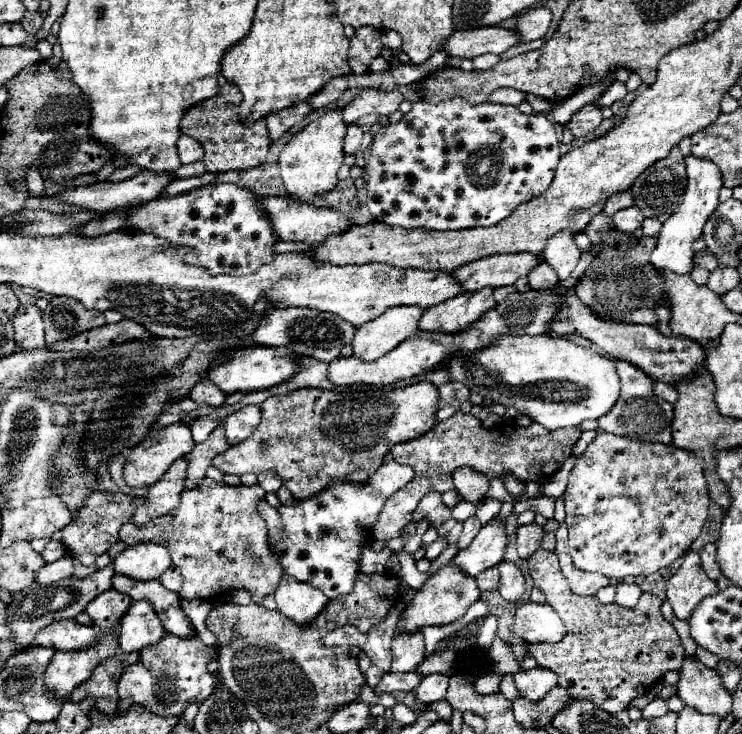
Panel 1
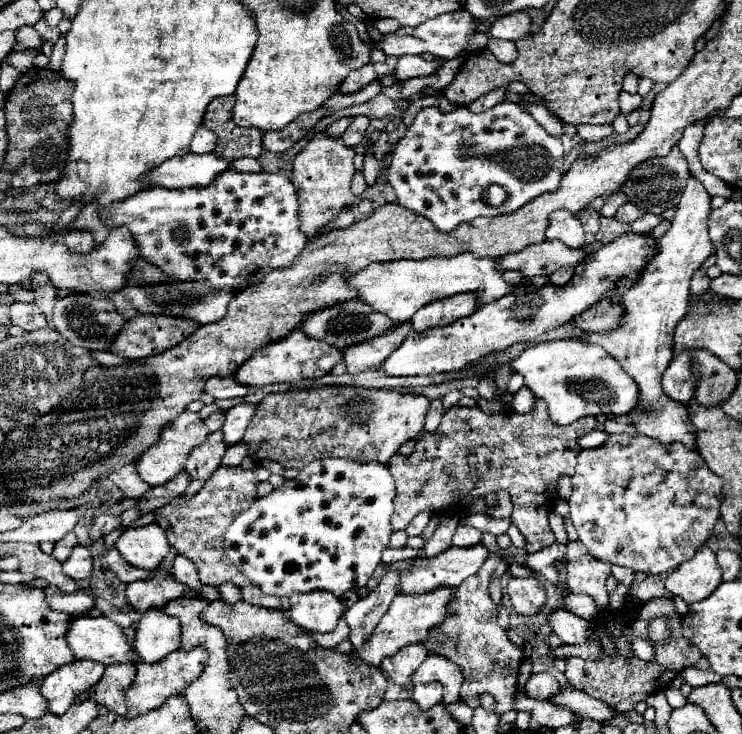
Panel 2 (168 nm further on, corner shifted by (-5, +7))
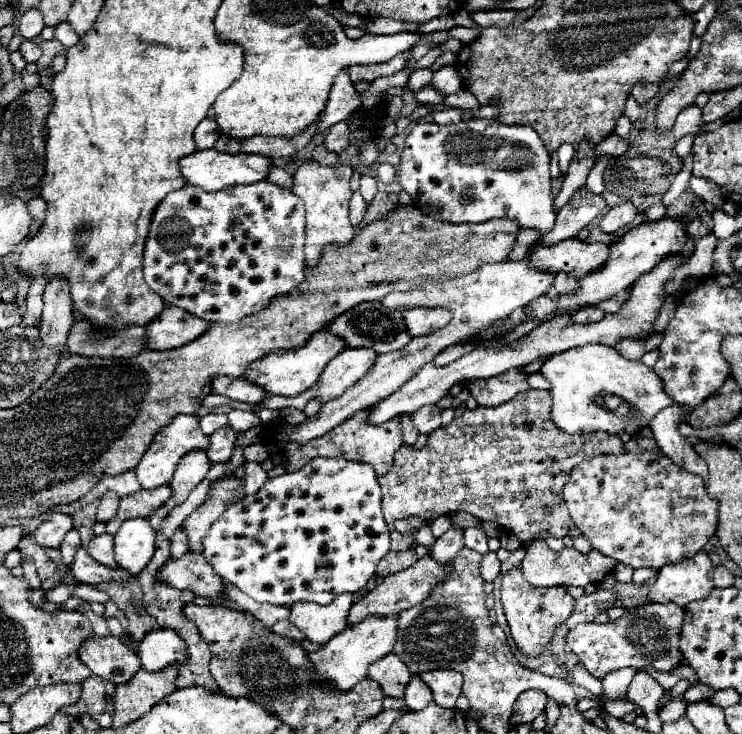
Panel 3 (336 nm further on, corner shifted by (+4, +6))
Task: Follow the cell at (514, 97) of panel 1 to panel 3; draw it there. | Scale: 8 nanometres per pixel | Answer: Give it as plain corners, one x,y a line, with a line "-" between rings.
444,108
436,114
432,114
432,120
436,124
456,124
462,120
462,110
460,108

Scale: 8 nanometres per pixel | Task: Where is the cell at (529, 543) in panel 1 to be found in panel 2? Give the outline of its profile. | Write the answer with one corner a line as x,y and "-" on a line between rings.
535,399
535,409
519,415
513,411
499,411
499,413
485,413
479,407
451,407
445,415
441,425
437,427
435,433
423,433
417,439
415,451
411,455
393,455
389,461
391,475
397,485
397,495
393,501
395,513
391,519
393,531
405,529
415,515
429,511
433,515
447,515
447,513
459,513
459,509
469,507
471,499
487,495
487,493
497,493
497,491
507,491
513,501
513,515
511,523
523,533
529,547
527,553
537,553
549,545
555,543
555,535
549,527
549,509
547,503
553,505
557,497
557,481
561,475
573,475
575,473
575,463
577,455
581,453
581,447
577,443
579,437
585,433
593,431
597,425
595,417
587,417
587,425
567,425
559,427
557,423
551,421
545,401

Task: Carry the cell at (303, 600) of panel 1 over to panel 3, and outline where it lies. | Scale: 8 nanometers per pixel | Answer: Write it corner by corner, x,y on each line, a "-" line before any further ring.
340,594
330,604
296,602
290,606
290,622
298,626
310,642
326,644
332,636
348,626
348,610
352,608
352,594

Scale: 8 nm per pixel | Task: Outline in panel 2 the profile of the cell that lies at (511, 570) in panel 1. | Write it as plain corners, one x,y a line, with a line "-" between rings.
511,579
507,585
507,595
515,613
531,617
537,615
545,605
545,589
537,579

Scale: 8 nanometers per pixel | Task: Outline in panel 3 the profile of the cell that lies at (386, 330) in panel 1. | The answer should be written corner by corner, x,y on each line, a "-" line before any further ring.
346,348
340,352
320,376
318,398
322,402
328,402
342,396
344,390
354,386
364,374
374,368
376,356
378,354
368,348

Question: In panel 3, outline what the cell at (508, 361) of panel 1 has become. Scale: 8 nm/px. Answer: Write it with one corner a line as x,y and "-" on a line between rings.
588,344
550,356
542,364
540,374
552,386
550,418
568,434
596,430
636,434
636,430
646,428
662,408
672,406
672,398
664,394
662,382
652,368
644,366
640,360
624,358
614,346
606,344

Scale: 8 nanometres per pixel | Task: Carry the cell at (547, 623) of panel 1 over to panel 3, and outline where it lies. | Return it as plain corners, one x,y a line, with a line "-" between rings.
650,602
634,608
632,612
624,614
616,622
578,624
566,634
566,644
588,668
588,672
600,680
608,672
624,666
632,666
636,670
654,666
656,670
668,672
682,662
682,654
680,654
682,616
684,616
684,610
674,602
666,602
666,604

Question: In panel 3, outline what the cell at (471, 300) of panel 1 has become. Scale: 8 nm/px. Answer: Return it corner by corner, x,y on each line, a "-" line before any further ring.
412,308
404,310
402,314
410,336
432,334
452,320
452,310
444,308

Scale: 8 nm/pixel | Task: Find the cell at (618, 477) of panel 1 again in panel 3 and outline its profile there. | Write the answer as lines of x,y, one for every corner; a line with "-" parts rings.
662,452
598,454
588,458
572,468
562,496
574,526
590,540
592,548
632,568
660,570
666,564
692,558
704,548
718,526
718,500
708,494
706,484

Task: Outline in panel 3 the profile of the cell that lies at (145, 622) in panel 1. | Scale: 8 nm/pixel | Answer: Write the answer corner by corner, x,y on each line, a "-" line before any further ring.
154,628
138,642
138,658
144,670
156,672
170,664
180,664
188,658
182,638
170,628

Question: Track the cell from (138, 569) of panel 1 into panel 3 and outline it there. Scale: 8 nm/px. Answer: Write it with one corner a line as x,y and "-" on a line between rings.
132,518
122,522
114,534
114,558
120,568
138,576
150,562
156,546
156,532
146,518

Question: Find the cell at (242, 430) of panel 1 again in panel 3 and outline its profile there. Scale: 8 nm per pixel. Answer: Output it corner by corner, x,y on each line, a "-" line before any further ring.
224,426
220,430
216,430
216,434
210,436
210,446
206,450
210,462
226,462
232,456
234,450
234,442
236,442
236,434
230,426

